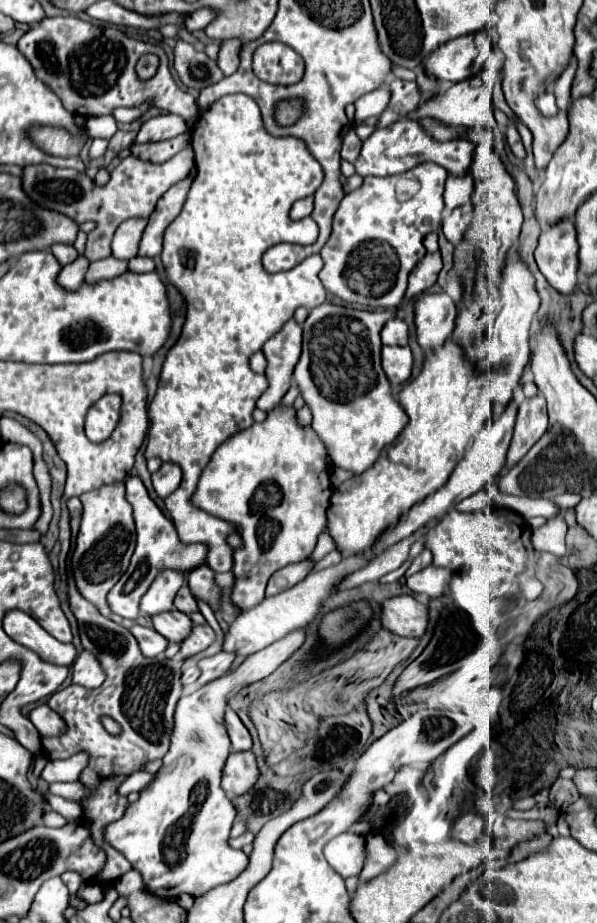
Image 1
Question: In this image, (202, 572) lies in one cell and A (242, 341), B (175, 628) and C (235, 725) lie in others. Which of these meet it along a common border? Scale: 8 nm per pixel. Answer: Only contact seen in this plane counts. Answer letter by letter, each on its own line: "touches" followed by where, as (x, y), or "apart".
A: touches (211, 568)
B: apart
C: apart

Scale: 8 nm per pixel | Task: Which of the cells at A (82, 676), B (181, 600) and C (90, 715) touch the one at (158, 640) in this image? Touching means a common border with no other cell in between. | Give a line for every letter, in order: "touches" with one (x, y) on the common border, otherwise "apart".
A: apart
B: apart
C: touches (139, 646)

